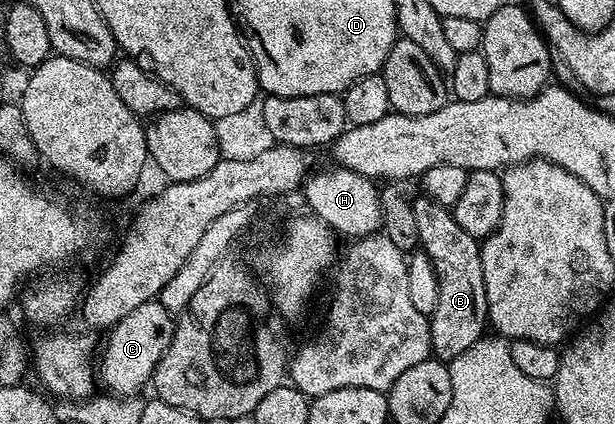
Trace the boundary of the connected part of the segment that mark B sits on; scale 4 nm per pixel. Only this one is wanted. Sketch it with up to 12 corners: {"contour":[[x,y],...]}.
{"contour":[[412,199],[436,274],[431,354],[486,331],[480,243],[451,210]]}

